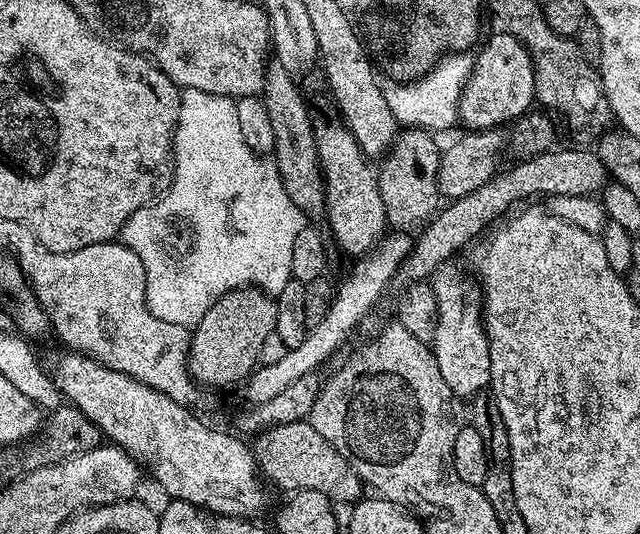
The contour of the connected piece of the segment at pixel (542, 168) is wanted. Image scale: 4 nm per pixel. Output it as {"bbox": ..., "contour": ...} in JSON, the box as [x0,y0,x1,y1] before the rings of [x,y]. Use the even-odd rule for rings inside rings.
{"bbox":[393,147,609,290],"contour":[[[556,147],[554,150],[540,152],[537,156],[520,159],[518,161],[520,164],[515,164],[512,168],[504,167],[496,172],[492,180],[485,182],[485,186],[477,186],[477,190],[473,190],[473,194],[465,194],[460,200],[450,201],[446,205],[448,208],[440,207],[420,231],[424,232],[419,237],[417,235],[414,237],[410,254],[397,270],[393,281],[394,287],[402,290],[410,284],[430,281],[436,270],[450,261],[447,259],[458,248],[463,247],[471,236],[477,235],[486,224],[491,223],[497,216],[502,217],[504,215],[502,212],[506,208],[523,202],[518,202],[518,200],[523,200],[526,196],[553,197],[598,193],[604,187],[609,172],[594,151],[586,152],[583,149],[586,147],[575,147],[579,148]]]}

